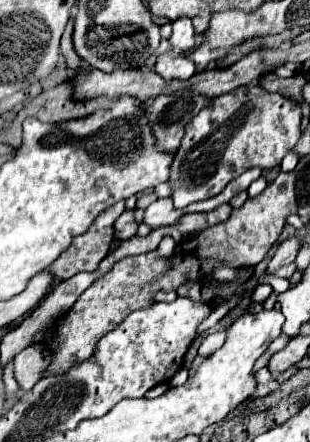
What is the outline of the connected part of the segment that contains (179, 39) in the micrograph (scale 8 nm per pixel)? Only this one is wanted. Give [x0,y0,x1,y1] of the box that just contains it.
[169,18,197,52]

